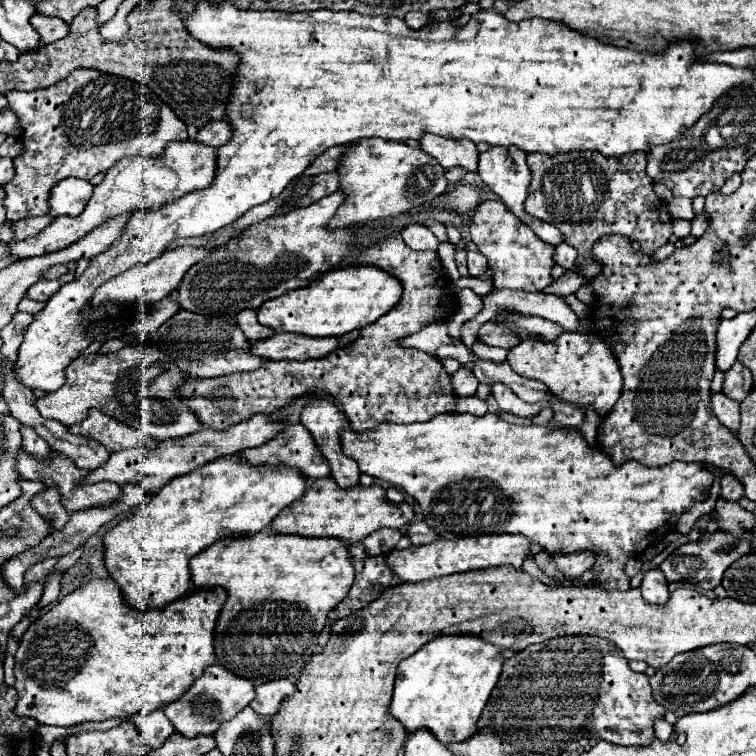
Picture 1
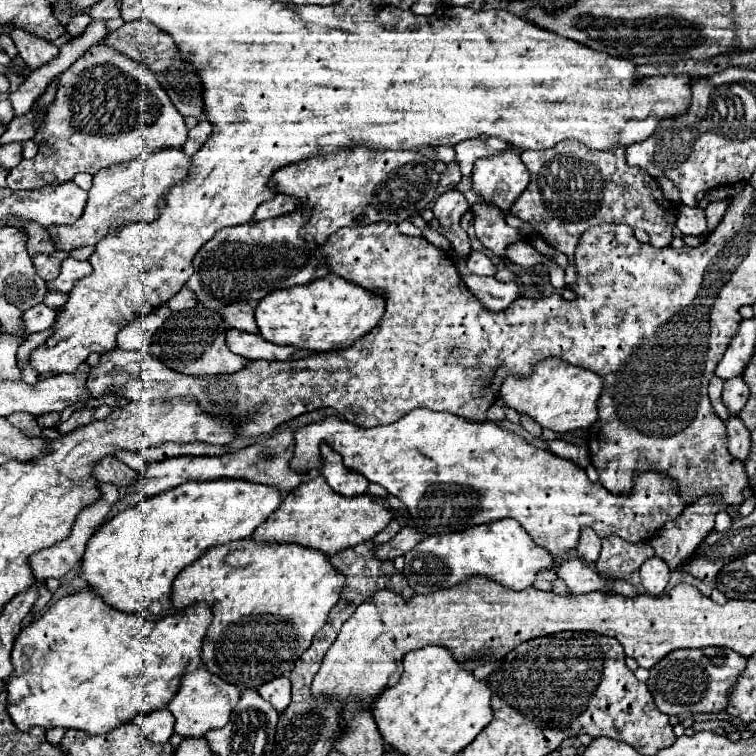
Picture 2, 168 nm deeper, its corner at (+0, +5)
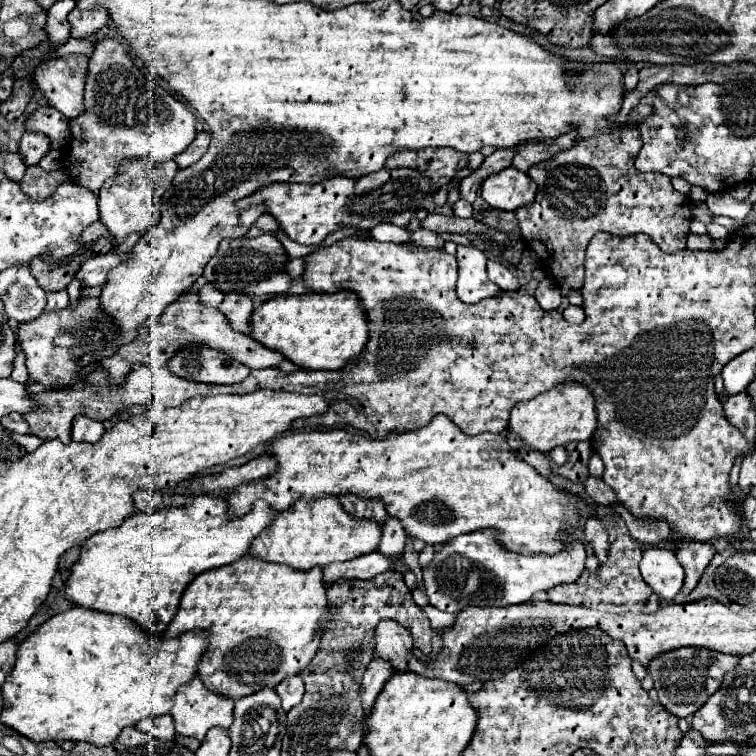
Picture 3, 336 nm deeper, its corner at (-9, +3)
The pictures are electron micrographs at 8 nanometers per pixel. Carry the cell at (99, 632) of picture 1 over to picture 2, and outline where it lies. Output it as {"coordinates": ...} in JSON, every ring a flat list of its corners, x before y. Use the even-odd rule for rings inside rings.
{"coordinates":[[79,590,65,596,17,636,11,652,15,670,5,682,7,712,21,732,29,732,33,726,75,728,89,732,91,736,111,732,113,728,131,722,135,714,147,714,167,706,175,696,183,674,201,666,201,644,209,624,211,608,207,608,207,604,193,604,159,622,149,622,143,616,109,608,93,590]]}

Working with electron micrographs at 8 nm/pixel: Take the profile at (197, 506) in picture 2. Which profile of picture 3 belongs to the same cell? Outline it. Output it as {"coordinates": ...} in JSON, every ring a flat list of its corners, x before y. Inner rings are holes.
{"coordinates":[[210,494,190,496,190,504,178,508,164,506,150,514,132,514,120,526,84,542,80,560,66,582,66,598,84,608,124,614,152,636,162,636,178,610,184,588,204,570,232,564,244,556,252,540,270,526,274,514,270,504,256,500,248,514,230,518,228,500]]}

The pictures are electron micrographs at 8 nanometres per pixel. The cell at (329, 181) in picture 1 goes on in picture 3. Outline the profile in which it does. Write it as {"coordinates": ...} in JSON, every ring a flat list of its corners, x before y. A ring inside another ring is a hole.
{"coordinates":[[264,212,256,222,254,226,248,230,248,238,254,238,254,236,260,236,260,234,266,234,266,232,276,232,280,228,280,224,276,222,276,218,272,218,268,212]]}

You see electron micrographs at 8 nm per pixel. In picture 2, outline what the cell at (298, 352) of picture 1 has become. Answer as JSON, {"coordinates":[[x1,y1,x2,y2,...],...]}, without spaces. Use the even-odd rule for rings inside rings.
{"coordinates":[[227,328,227,346,231,352,247,360,287,360,295,352,291,346,275,346,271,342,263,342,259,334,241,332,235,328]]}

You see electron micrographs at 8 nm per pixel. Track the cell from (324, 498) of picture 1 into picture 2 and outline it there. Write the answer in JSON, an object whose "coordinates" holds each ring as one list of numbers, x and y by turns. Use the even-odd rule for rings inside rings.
{"coordinates":[[315,476,313,480,299,484,287,494,283,506,279,506,279,510,275,510,275,514,271,514,267,522,263,522,263,526,255,530,253,540,275,544,299,544,333,556,339,550,371,540,391,520,393,514,387,506,383,506,381,498,375,498,371,494,363,494,359,498,343,498,327,486,323,476]]}

